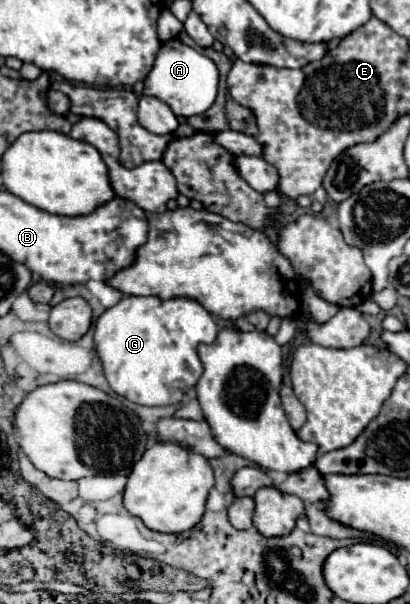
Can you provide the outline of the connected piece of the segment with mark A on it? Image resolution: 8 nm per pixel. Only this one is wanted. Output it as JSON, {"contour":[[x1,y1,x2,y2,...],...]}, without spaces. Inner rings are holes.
{"contour":[[171,39,161,45,153,69,145,77,143,95,163,99,163,103,167,103,175,115,193,117,205,113,213,105,217,97,217,87,219,87,219,69,215,61,201,55,193,47,183,45,179,39]]}

